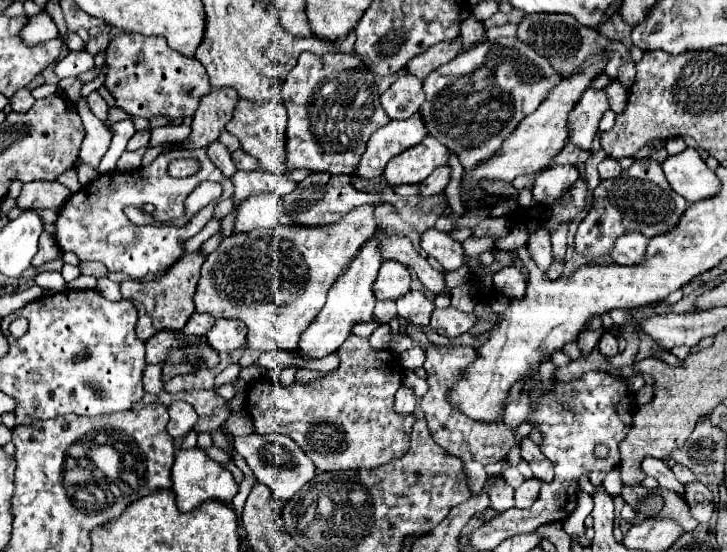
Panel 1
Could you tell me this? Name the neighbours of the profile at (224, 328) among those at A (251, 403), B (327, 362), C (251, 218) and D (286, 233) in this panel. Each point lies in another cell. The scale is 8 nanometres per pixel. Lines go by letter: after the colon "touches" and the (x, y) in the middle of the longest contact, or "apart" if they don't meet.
A: apart
B: apart
C: apart
D: touches (237, 319)

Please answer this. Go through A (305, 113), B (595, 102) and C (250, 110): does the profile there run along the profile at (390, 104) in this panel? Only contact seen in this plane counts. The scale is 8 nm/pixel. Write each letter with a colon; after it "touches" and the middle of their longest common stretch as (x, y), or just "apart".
A: touches (383, 107)
B: apart
C: apart

